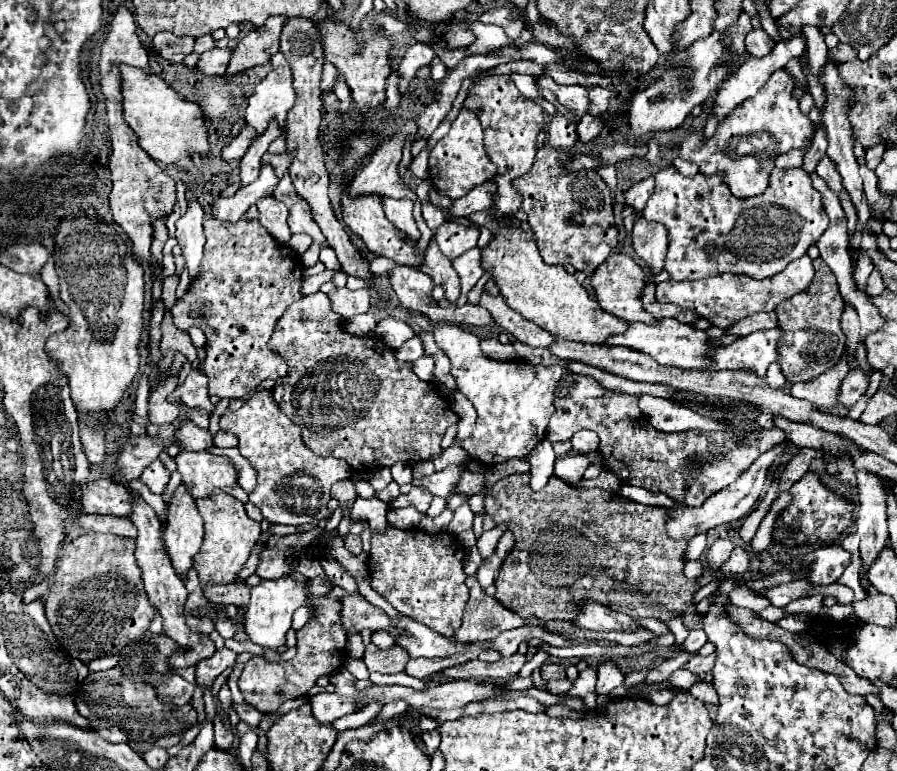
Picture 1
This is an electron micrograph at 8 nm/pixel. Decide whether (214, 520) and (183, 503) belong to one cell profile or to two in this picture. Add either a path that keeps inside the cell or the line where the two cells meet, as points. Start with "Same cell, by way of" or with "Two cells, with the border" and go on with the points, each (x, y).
Two cells, with the border (194, 567), (195, 556), (199, 553), (204, 538), (204, 520), (203, 518), (201, 518), (201, 515), (197, 510), (196, 499)

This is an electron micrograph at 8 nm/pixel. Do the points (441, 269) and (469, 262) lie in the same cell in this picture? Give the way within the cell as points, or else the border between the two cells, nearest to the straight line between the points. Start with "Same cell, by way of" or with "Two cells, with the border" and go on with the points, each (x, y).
Two cells, with the border (452, 261), (453, 268), (457, 271), (460, 280), (460, 296), (455, 303)

